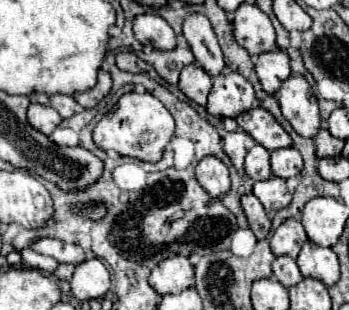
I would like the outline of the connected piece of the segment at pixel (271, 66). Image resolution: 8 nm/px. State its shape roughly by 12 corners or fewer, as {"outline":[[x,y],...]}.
{"outline":[[281,50],[255,56],[261,88],[275,94],[291,76]]}

